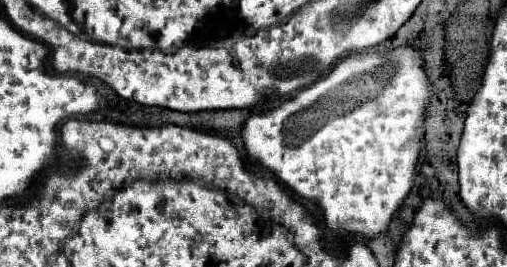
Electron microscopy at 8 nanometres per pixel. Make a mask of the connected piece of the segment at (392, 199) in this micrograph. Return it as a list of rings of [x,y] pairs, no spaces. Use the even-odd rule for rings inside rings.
[[[402,45],[402,47],[388,49],[388,55],[386,53],[354,53],[346,59],[342,59],[324,79],[320,79],[314,85],[298,91],[292,99],[280,103],[278,107],[266,111],[262,115],[252,115],[246,121],[244,129],[242,129],[244,147],[246,147],[246,153],[251,163],[264,167],[265,170],[276,175],[278,180],[282,181],[282,184],[291,189],[296,195],[314,201],[317,207],[322,209],[324,224],[333,233],[334,239],[337,241],[342,240],[342,243],[344,243],[349,239],[353,239],[350,237],[360,236],[363,241],[368,241],[368,239],[378,237],[378,235],[388,231],[392,215],[400,209],[402,201],[406,199],[408,191],[414,185],[414,173],[416,173],[414,169],[416,169],[416,159],[420,157],[418,149],[422,149],[422,143],[424,143],[424,121],[426,121],[426,115],[428,115],[428,105],[430,105],[432,95],[434,95],[434,89],[432,89],[432,83],[428,81],[428,75],[426,75],[426,69],[424,69],[424,57],[418,49],[414,49],[410,45]],[[368,67],[370,67],[370,71],[376,71],[378,79],[374,79],[374,77],[366,79],[368,77]]]

